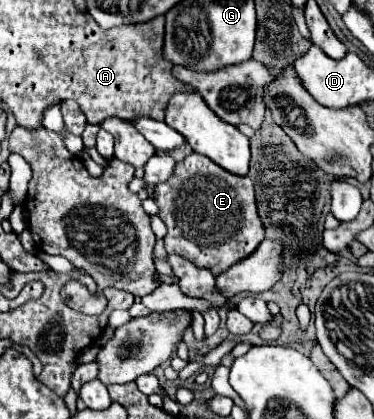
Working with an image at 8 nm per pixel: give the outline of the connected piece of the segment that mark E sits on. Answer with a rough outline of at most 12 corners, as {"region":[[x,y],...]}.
{"region":[[198,152],[154,188],[166,252],[214,276],[264,240],[252,180]]}

